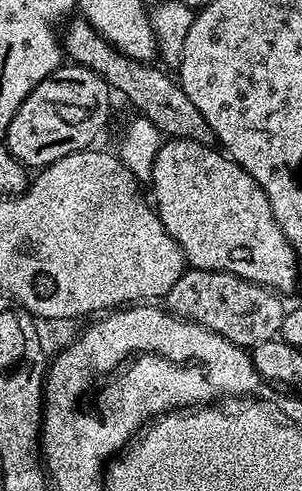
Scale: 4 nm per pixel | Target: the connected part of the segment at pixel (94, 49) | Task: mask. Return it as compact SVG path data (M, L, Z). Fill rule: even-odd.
M72 18L67 21L68 29L62 32L62 48L73 65L88 68L98 73L108 84L109 89L121 92L130 103L136 107L135 111L144 116L165 137L174 140L193 140L199 144L212 144L214 137L210 130L210 122L202 118L198 106L190 102L186 90L182 90L179 79L167 76L165 69L151 68L151 63L130 58L102 36L89 20Z

